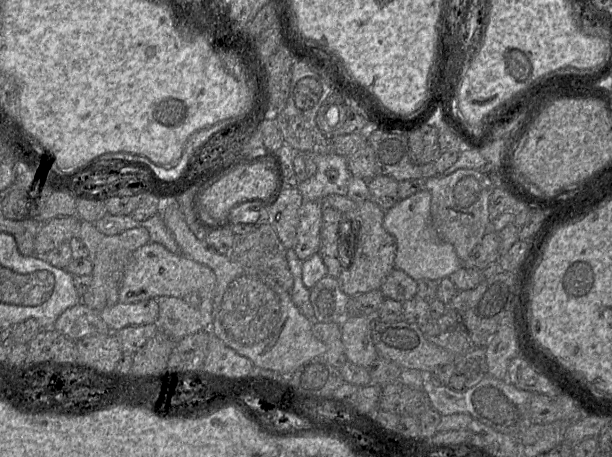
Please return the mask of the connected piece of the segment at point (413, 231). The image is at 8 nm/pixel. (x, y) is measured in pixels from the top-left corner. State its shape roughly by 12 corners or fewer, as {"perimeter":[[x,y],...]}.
{"perimeter":[[423,189],[385,210],[394,268],[439,281],[462,266]]}

